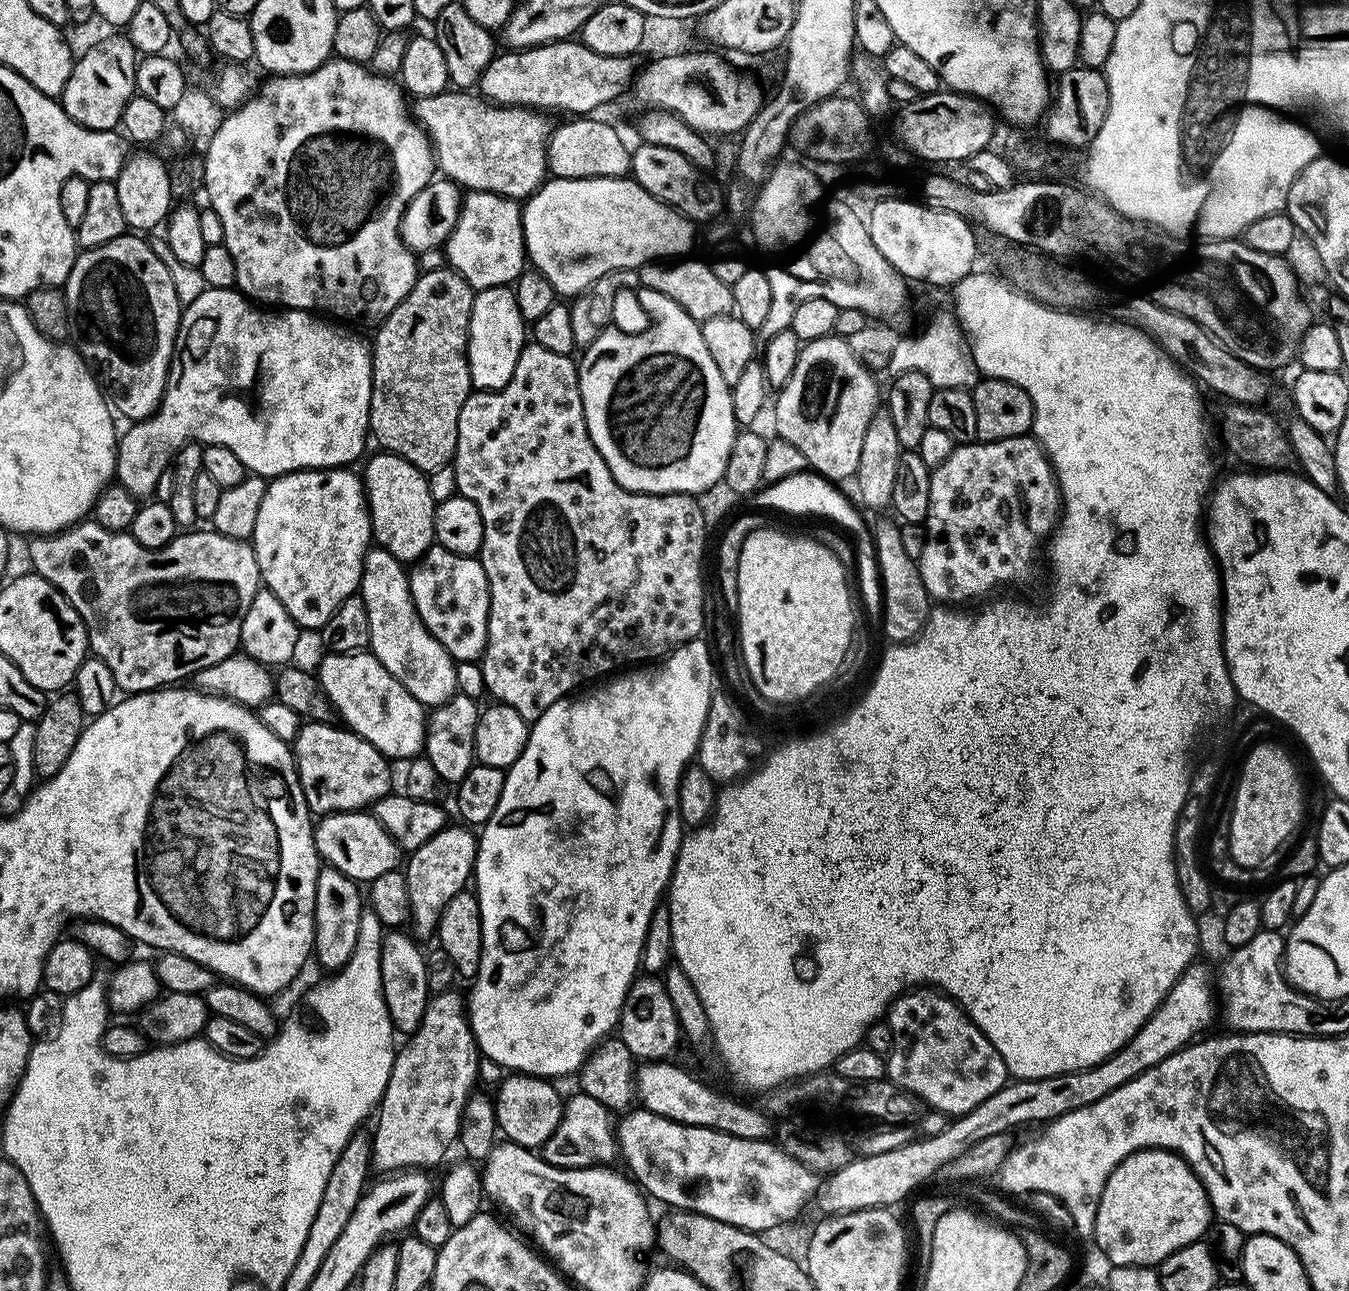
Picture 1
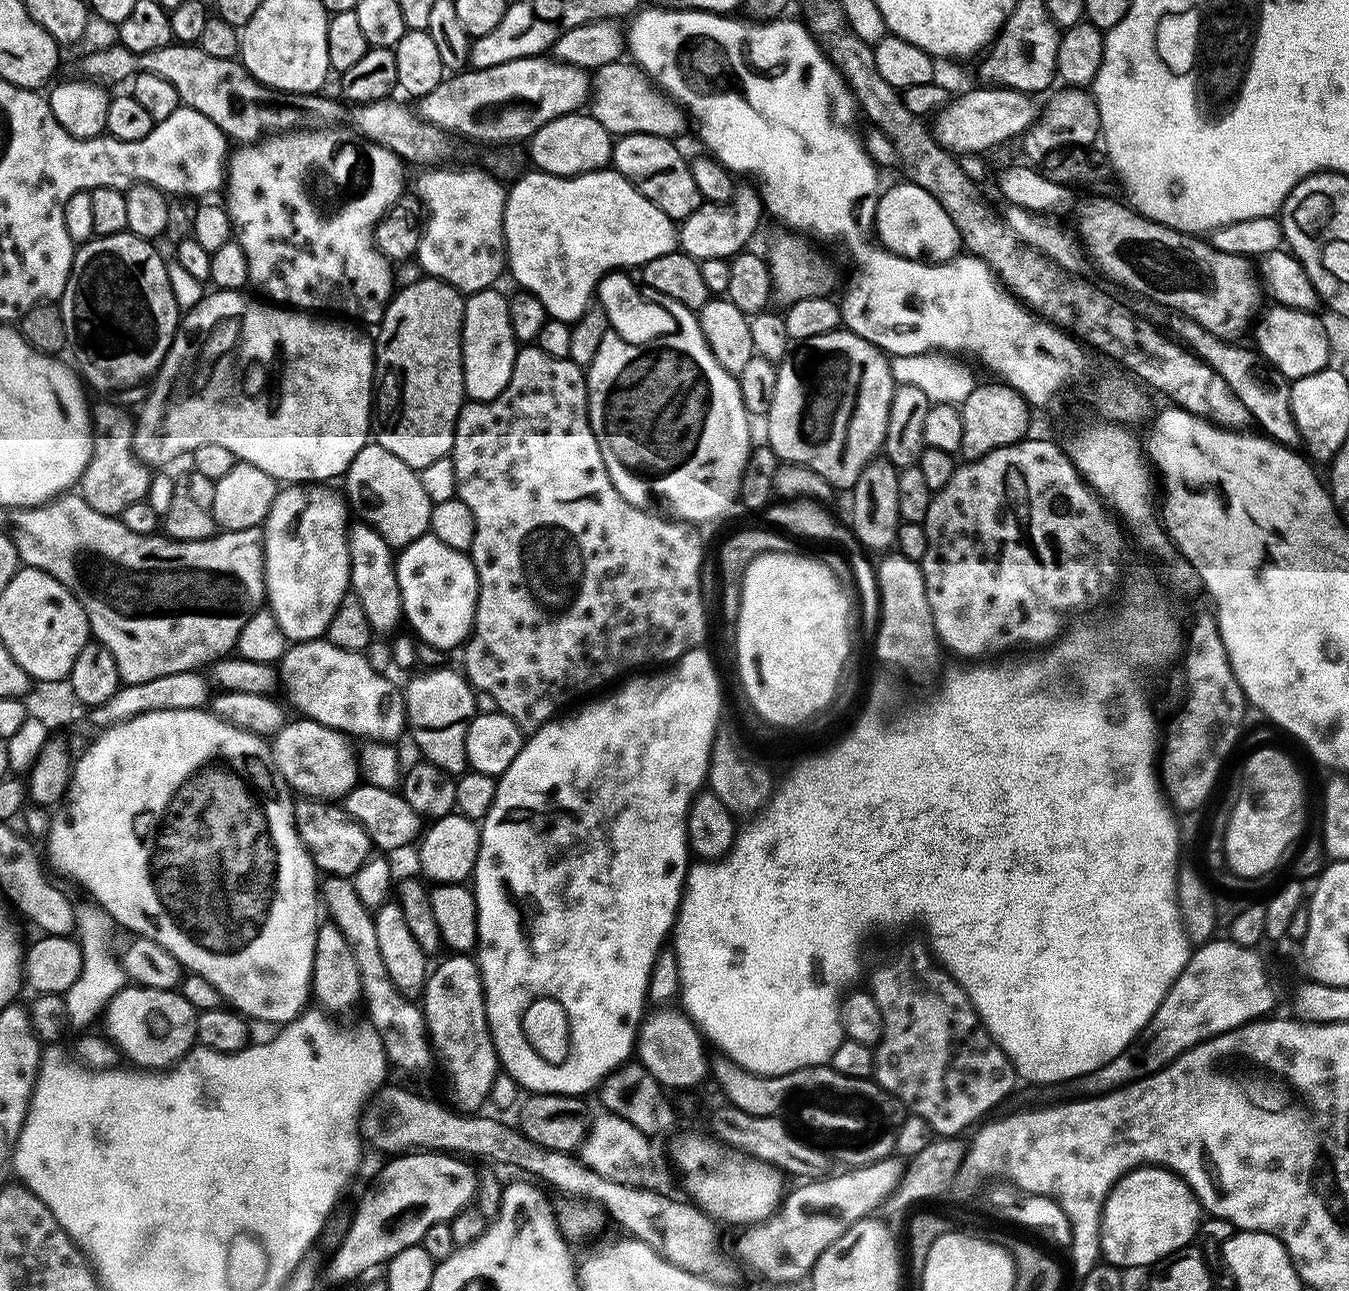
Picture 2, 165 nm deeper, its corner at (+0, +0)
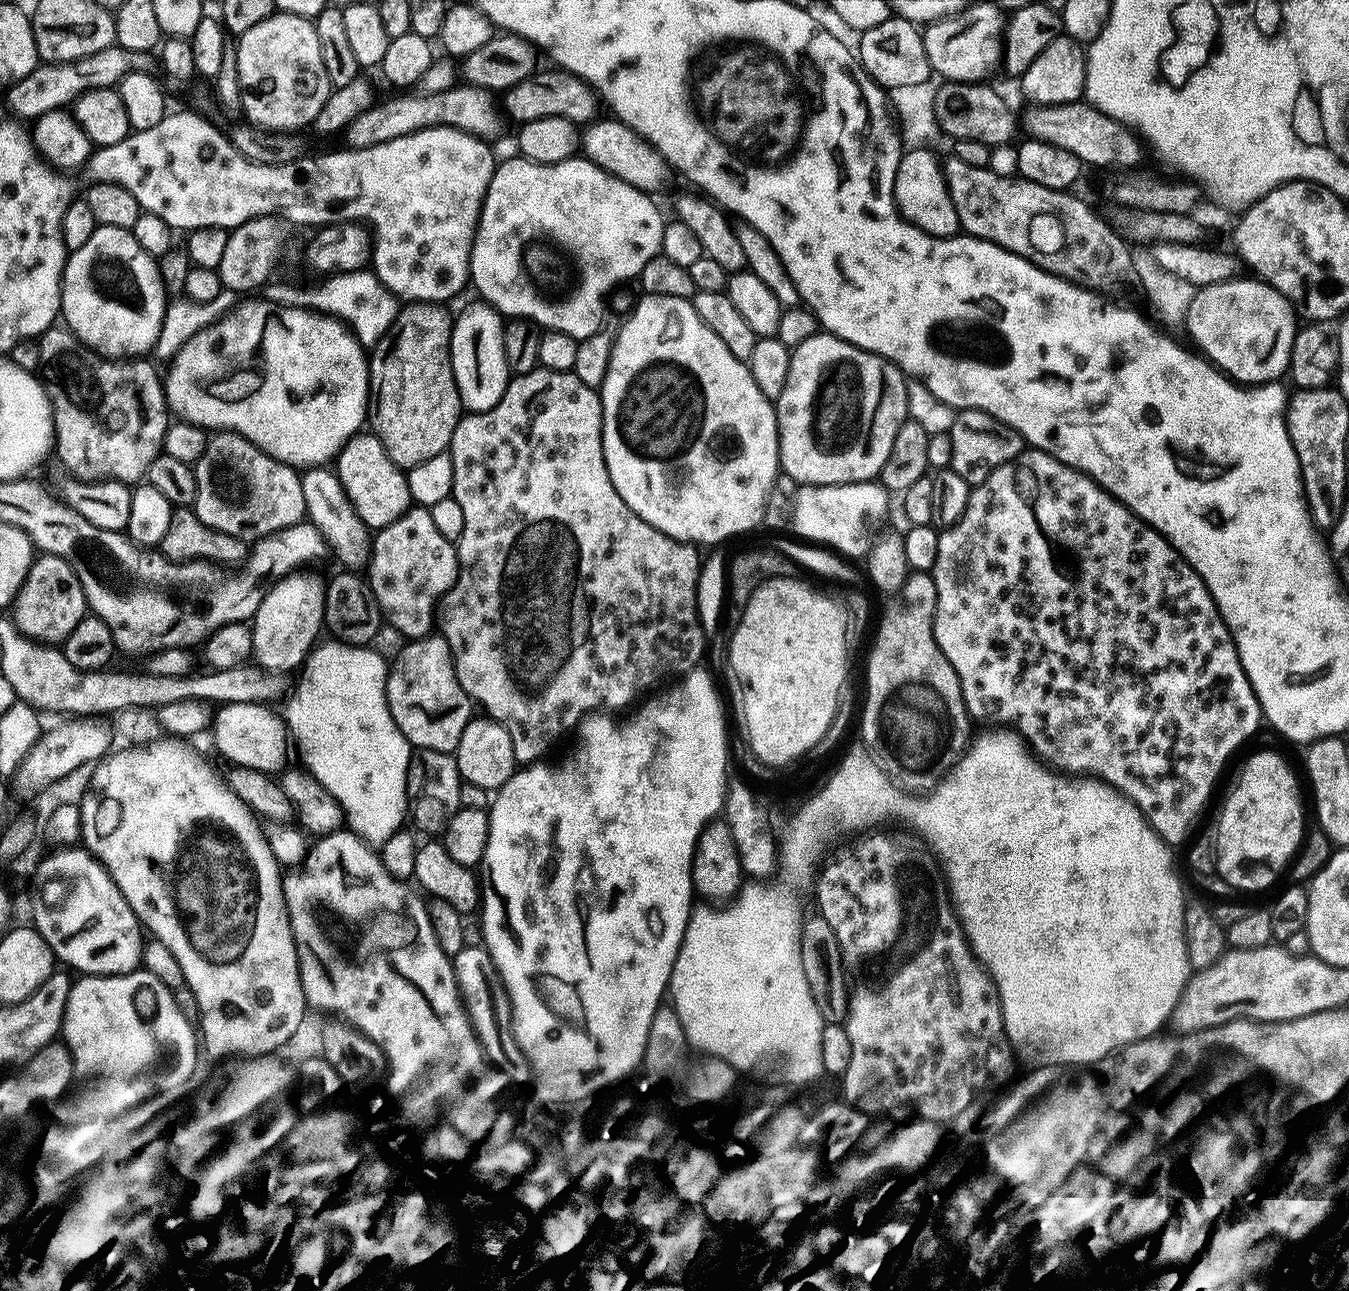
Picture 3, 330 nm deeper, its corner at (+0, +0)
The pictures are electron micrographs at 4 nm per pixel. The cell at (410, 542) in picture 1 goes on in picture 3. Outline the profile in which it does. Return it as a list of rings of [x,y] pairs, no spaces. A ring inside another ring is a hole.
[[[357,434],[346,441],[335,461],[334,468],[362,522],[369,530],[379,530],[390,526],[392,522],[404,515],[413,503],[413,498],[408,489],[405,469],[399,468],[388,457],[379,436],[364,435]]]

